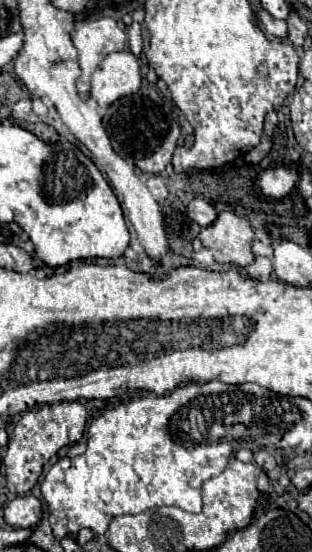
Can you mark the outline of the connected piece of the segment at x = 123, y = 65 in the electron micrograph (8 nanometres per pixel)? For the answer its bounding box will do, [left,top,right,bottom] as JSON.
[88,52,140,108]

